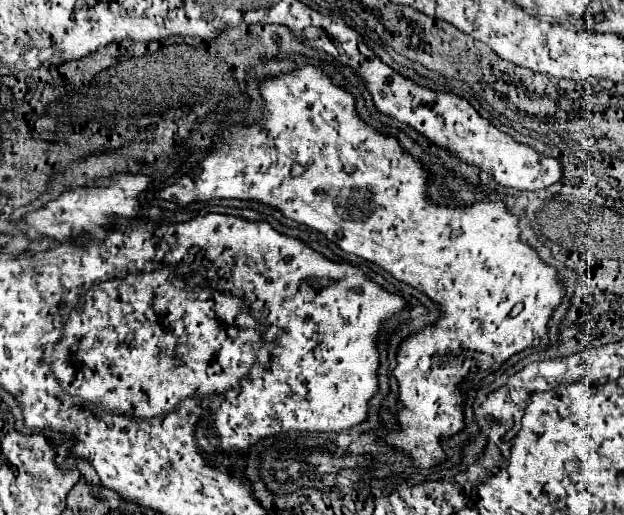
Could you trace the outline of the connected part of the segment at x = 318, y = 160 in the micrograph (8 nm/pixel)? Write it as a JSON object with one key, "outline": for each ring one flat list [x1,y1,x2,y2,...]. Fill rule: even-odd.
{"outline":[[304,66,292,74,264,80,262,96,266,100,262,128,232,126,224,130,222,140,216,142,218,148,214,154,206,156,200,166,180,177,176,184,157,190,156,196,174,200,180,206,208,198,248,198,270,204,282,210,284,216,326,234,344,252,372,260,400,282,418,288,438,302,442,318,434,326,410,336,400,346,394,376,400,384,398,398,402,410,398,418,404,430,386,436,388,444,412,456,414,466,430,468,446,458,440,448,440,436,452,436,465,426,458,386,470,372,476,372,472,370,476,368,474,356,490,356,492,370,496,370,512,354,530,346,548,344,546,324,564,296,556,270,546,266,534,248,520,244,518,218,508,214,502,202,484,200,468,208,446,208,426,200,426,170,412,156,404,154,394,138,382,136,366,126,354,110,354,98,334,86,322,70],[518,302,524,304,522,312,508,318,508,312]]}

